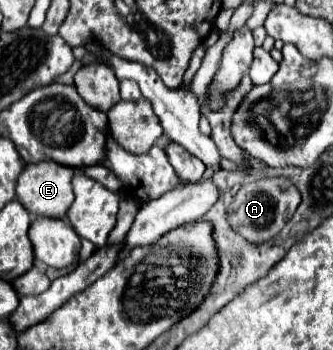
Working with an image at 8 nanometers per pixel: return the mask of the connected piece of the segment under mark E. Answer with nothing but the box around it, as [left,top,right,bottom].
[16,161,74,217]

